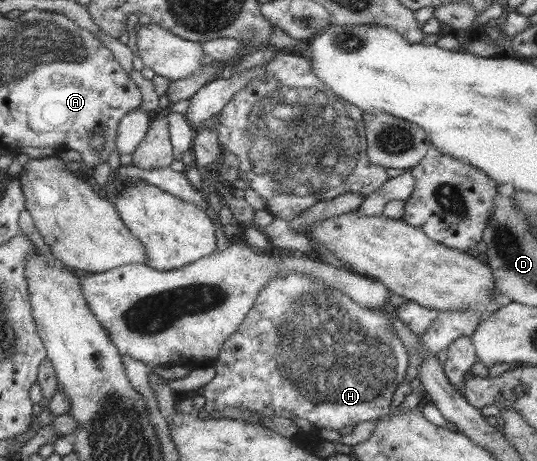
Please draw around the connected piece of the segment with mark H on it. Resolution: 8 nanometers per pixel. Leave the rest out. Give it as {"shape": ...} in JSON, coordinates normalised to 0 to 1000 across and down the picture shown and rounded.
{"shape":[[[533,590],[495,607],[441,718],[413,744],[404,781],[393,787],[402,813],[376,839],[378,887],[449,883],[497,907],[568,909],[587,933],[637,931],[726,898],[726,857],[752,822],[756,783],[756,755],[715,681],[669,664],[622,620]]]}

